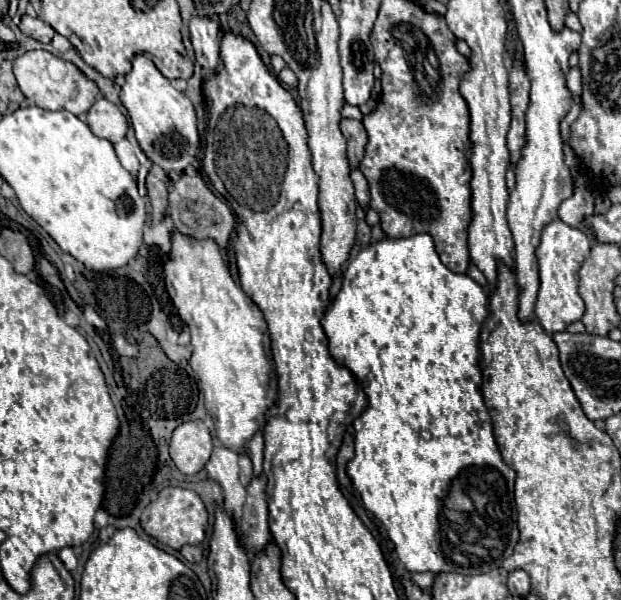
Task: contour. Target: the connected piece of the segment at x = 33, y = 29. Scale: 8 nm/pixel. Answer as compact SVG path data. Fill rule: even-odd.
M23 16L19 28L23 34L27 34L27 36L31 36L43 44L49 44L51 38L55 36L55 30L47 22L43 22L39 18L31 18L31 16Z

